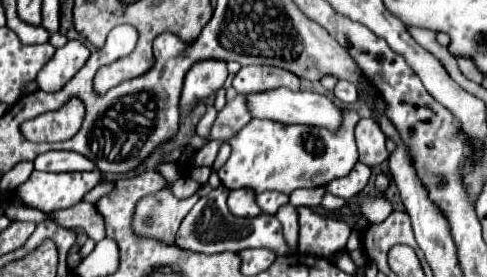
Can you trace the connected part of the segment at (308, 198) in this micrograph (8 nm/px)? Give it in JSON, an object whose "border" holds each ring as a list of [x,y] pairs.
{"border":[[[317,187],[317,189],[295,189],[291,195],[289,195],[289,203],[293,207],[299,207],[299,205],[305,205],[305,207],[319,207],[321,199],[323,199],[323,193],[325,189],[323,187]]]}

